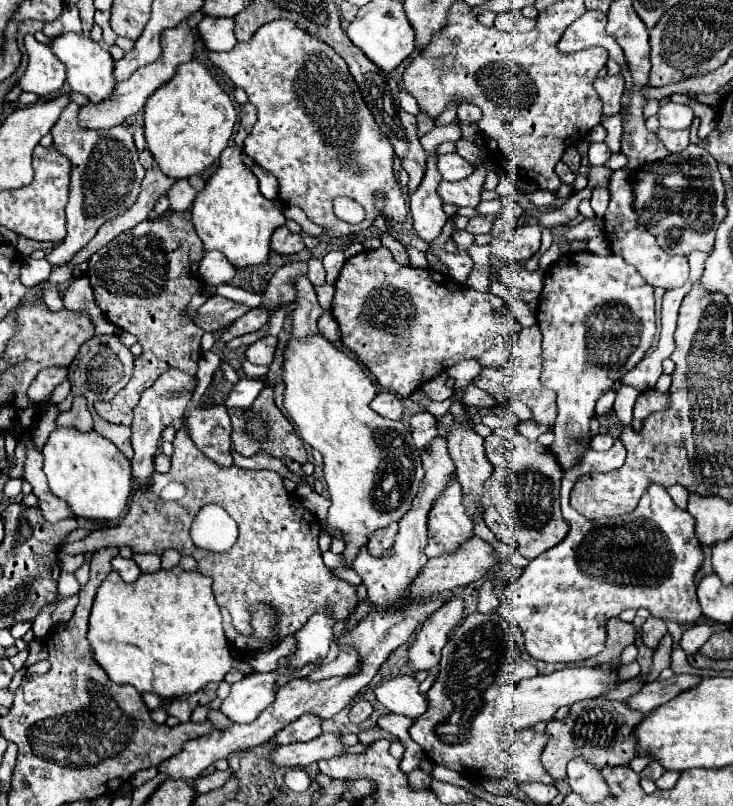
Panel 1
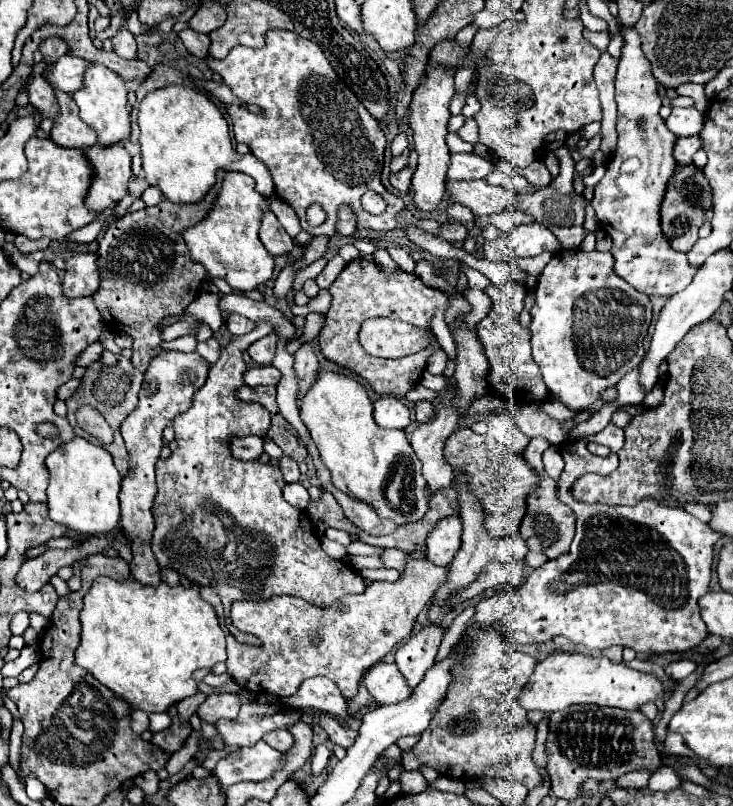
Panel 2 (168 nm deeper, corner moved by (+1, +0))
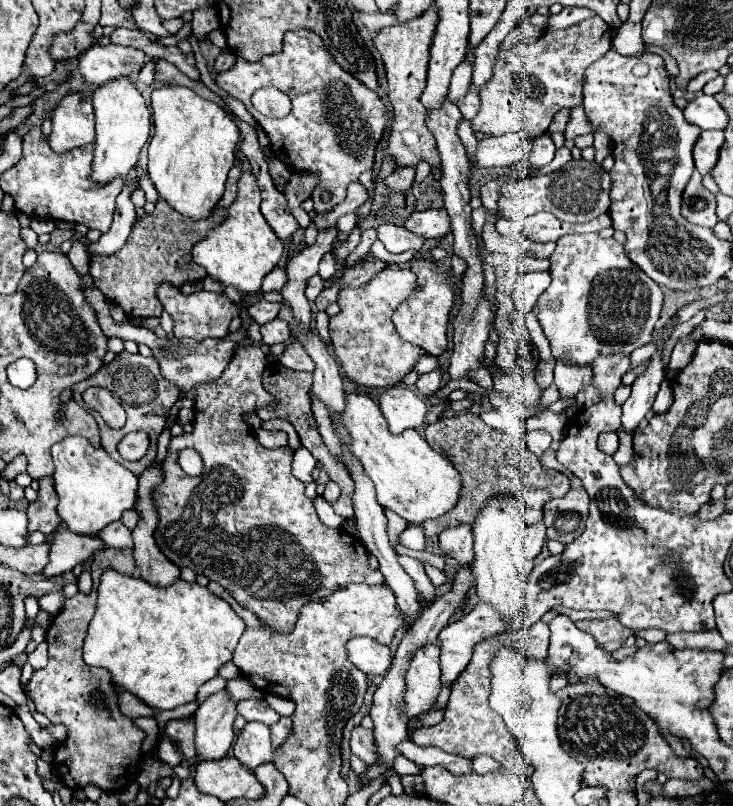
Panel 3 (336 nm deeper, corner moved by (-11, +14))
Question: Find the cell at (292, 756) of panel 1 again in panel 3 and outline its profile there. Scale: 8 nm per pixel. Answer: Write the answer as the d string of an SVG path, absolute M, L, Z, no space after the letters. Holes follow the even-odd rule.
M247 722L233 744L233 752L247 770L253 770L263 762L271 762L275 750L271 748L269 726L261 722Z

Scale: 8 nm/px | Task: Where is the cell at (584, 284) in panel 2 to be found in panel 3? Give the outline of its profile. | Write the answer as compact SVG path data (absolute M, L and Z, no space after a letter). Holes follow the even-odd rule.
M599 234L561 236L555 244L557 246L553 254L549 256L551 286L539 296L533 308L545 336L551 342L553 356L567 356L577 364L591 364L595 356L611 356L615 350L625 350L631 354L631 350L651 342L651 332L663 306L663 292L651 278L647 278L639 268L635 268L635 264L631 264L623 246L617 240L605 240Z

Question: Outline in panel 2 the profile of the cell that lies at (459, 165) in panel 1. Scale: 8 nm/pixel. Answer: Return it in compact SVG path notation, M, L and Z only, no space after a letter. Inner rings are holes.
M451 154L447 178L449 180L481 180L493 172L493 164L477 154Z

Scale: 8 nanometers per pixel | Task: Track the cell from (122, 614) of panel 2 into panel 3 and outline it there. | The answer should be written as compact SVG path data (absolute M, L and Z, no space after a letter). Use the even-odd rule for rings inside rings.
M105 572L99 584L97 612L85 638L83 660L87 666L107 668L113 684L125 688L153 710L173 710L181 704L193 702L197 690L217 676L217 670L231 660L245 628L245 622L225 600L207 592L207 588L197 582L177 580L169 588L155 588L137 576Z

